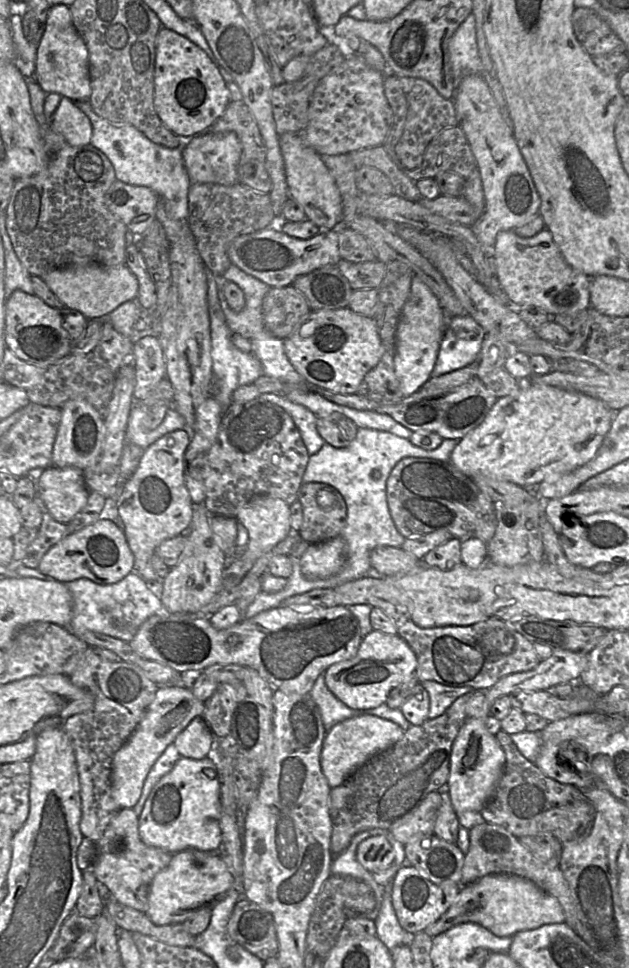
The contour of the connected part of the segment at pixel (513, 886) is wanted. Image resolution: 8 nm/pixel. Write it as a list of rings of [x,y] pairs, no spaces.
[[[490,874],[472,884],[460,886],[455,902],[424,931],[433,938],[467,922],[481,925],[499,937],[513,937],[520,931],[565,922],[565,914],[559,901],[532,881],[517,875]]]

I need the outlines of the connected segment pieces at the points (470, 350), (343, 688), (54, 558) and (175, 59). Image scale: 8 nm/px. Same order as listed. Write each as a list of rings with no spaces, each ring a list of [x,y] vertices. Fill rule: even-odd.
[[[470,316],[447,319],[437,360],[431,377],[464,368],[473,363],[482,348],[484,329]]]
[[[373,630],[362,639],[354,658],[330,666],[324,678],[329,690],[348,707],[367,710],[384,704],[391,690],[412,677],[416,669],[417,657],[404,639]]]
[[[98,519],[82,530],[70,533],[49,549],[37,569],[44,575],[61,583],[80,578],[107,585],[122,580],[133,571],[134,557],[124,532],[108,519]]]
[[[161,27],[155,41],[154,107],[174,134],[192,137],[206,130],[230,103],[227,85],[206,53],[188,38]]]

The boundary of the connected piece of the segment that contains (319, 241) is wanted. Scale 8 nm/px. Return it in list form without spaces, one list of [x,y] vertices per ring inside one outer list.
[[[263,229],[235,238],[228,248],[232,264],[271,288],[291,286],[301,275],[327,265],[337,265],[341,260],[337,229],[321,230],[308,239],[289,236],[278,229]]]

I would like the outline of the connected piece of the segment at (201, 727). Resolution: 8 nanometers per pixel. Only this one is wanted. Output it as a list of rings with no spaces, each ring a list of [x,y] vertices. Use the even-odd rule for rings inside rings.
[[[195,717],[178,734],[173,744],[181,757],[201,760],[207,757],[213,742],[213,734],[202,717]]]

